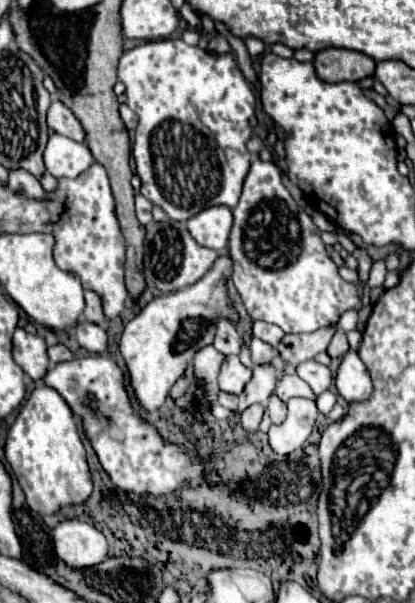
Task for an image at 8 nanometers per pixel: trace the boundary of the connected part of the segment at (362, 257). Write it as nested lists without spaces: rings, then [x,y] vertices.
[[[356,249],[356,251],[354,251],[354,257],[356,257],[358,263],[360,263],[360,269],[358,269],[360,281],[366,281],[366,279],[368,279],[368,271],[370,271],[370,267],[372,267],[372,261],[370,261],[370,257],[366,255],[366,251],[362,251],[362,249]]]

